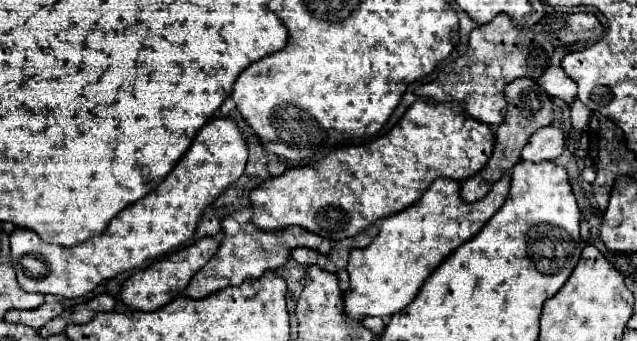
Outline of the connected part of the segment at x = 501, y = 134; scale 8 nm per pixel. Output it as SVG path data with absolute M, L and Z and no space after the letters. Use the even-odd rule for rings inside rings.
M518 78L518 80L510 82L510 86L506 86L506 90L504 90L504 98L508 102L508 112L506 112L506 118L502 120L502 124L494 132L494 152L492 152L490 160L478 174L474 174L472 178L468 178L460 184L460 198L464 202L482 200L488 194L488 190L492 188L492 184L498 182L498 178L502 178L504 174L508 174L508 170L512 170L512 166L520 160L520 150L528 142L528 138L536 130L550 126L554 120L550 96L542 90L542 86L538 82L534 82L530 78Z

